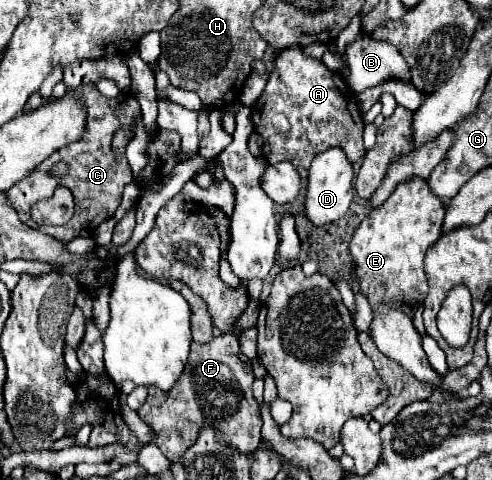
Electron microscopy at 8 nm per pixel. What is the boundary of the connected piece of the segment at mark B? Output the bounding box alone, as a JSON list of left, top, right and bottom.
[345,34,411,94]

